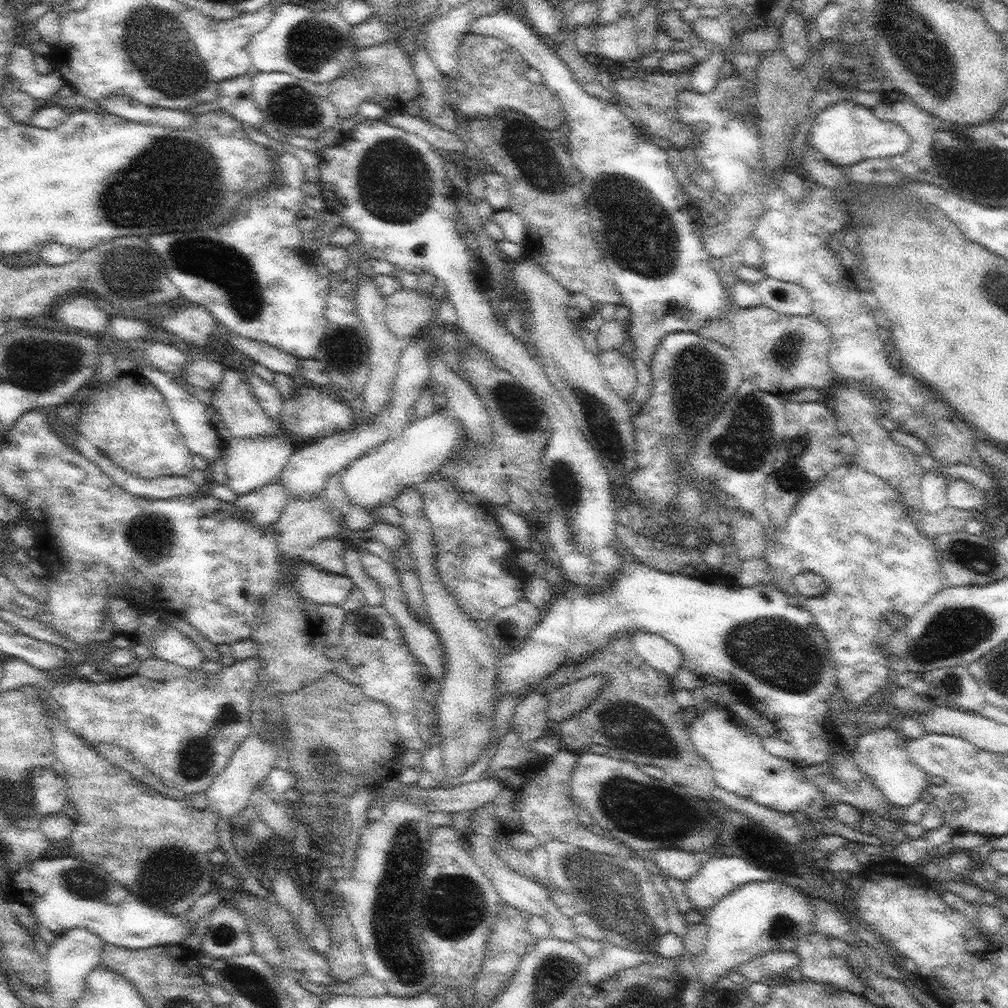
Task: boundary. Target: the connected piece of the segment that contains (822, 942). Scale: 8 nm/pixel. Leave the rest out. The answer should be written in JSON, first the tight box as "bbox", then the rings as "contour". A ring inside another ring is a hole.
{"bbox":[796,931,866,993],"contour":[[[818,931],[807,934],[804,937],[801,936],[798,946],[796,946],[796,952],[799,954],[801,960],[799,962],[799,970],[802,976],[823,982],[826,985],[836,985],[853,993],[864,993],[866,989],[865,984],[854,974],[846,956],[834,955],[829,946],[828,936]]]}

